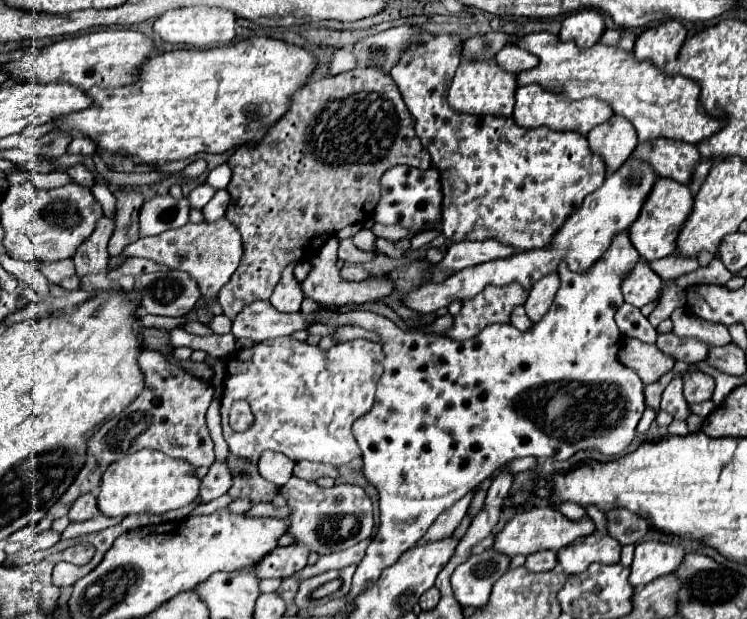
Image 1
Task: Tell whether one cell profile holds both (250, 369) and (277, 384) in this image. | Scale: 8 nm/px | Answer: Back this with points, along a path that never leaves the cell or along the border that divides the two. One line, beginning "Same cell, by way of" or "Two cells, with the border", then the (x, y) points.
Same cell, by way of (253, 372)

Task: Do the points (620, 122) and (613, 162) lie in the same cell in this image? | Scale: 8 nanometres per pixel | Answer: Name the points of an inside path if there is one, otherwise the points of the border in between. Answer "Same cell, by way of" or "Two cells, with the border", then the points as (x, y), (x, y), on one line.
Same cell, by way of (609, 151)

